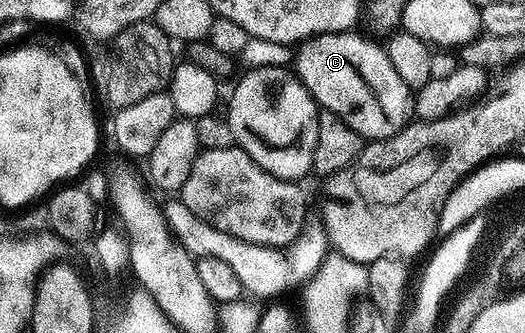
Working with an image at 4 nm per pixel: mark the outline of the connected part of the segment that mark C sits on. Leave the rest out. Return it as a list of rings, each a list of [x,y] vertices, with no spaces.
[[[347,30],[304,40],[295,51],[295,74],[301,84],[313,94],[318,108],[339,113],[339,117],[343,117],[343,121],[347,121],[347,125],[351,125],[351,129],[355,129],[355,133],[359,133],[362,140],[389,139],[410,122],[410,89],[403,85],[399,73],[395,73],[391,66],[391,61],[387,61],[387,53],[380,42],[372,43],[361,35],[353,34],[352,30]]]

